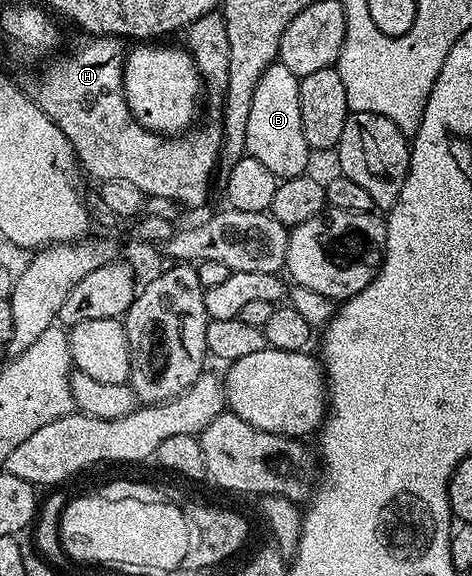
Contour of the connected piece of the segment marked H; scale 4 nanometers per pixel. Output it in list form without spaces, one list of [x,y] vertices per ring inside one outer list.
[[[87,35],[80,45],[72,47],[68,53],[60,52],[50,58],[47,70],[40,75],[35,86],[29,89],[30,96],[61,127],[69,139],[82,172],[96,177],[102,183],[109,179],[122,179],[133,183],[147,197],[160,197],[177,201],[184,207],[203,205],[211,193],[211,176],[216,176],[219,168],[219,152],[223,147],[222,124],[207,125],[204,129],[192,127],[178,135],[155,133],[144,129],[131,114],[123,94],[123,62],[125,60],[124,42],[117,37],[97,37]]]

